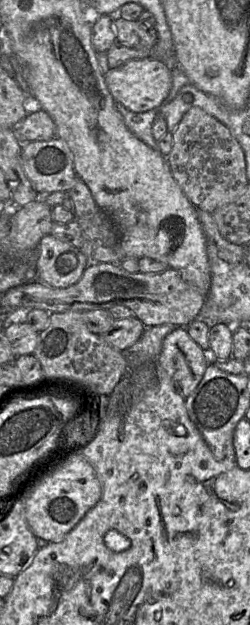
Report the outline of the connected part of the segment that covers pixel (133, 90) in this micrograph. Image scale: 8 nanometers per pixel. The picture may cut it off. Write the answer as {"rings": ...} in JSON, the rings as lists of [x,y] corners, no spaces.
{"rings":[[[156,58],[133,59],[103,75],[114,100],[133,112],[158,109],[172,87],[172,70]]]}

